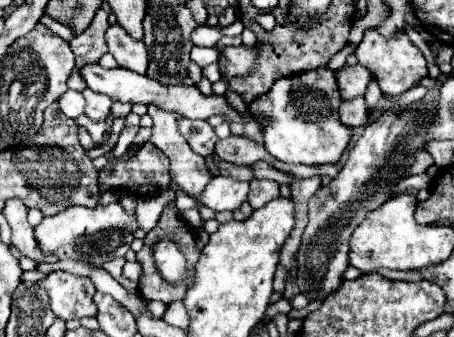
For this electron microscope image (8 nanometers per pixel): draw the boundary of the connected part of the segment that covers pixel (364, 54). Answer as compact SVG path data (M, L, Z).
M369 28L369 30L365 30L361 44L357 46L355 56L359 58L361 66L373 70L375 80L381 86L383 94L399 96L399 94L407 92L409 88L417 86L417 82L423 76L427 76L427 62L425 62L421 50L409 40L409 36L405 32L399 32L391 40L387 40L383 34L379 34L377 28Z

